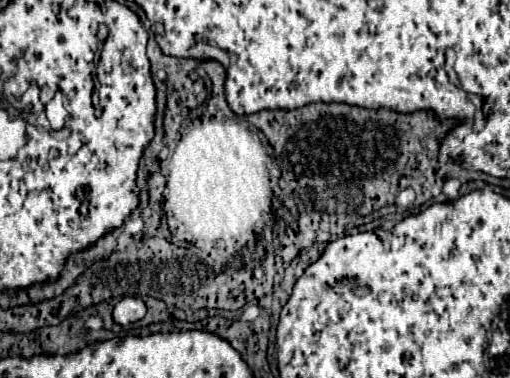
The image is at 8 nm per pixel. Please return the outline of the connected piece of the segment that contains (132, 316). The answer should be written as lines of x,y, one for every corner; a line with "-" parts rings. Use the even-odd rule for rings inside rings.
123,297
113,311
113,319
119,325
139,321
145,315
145,303
139,297

